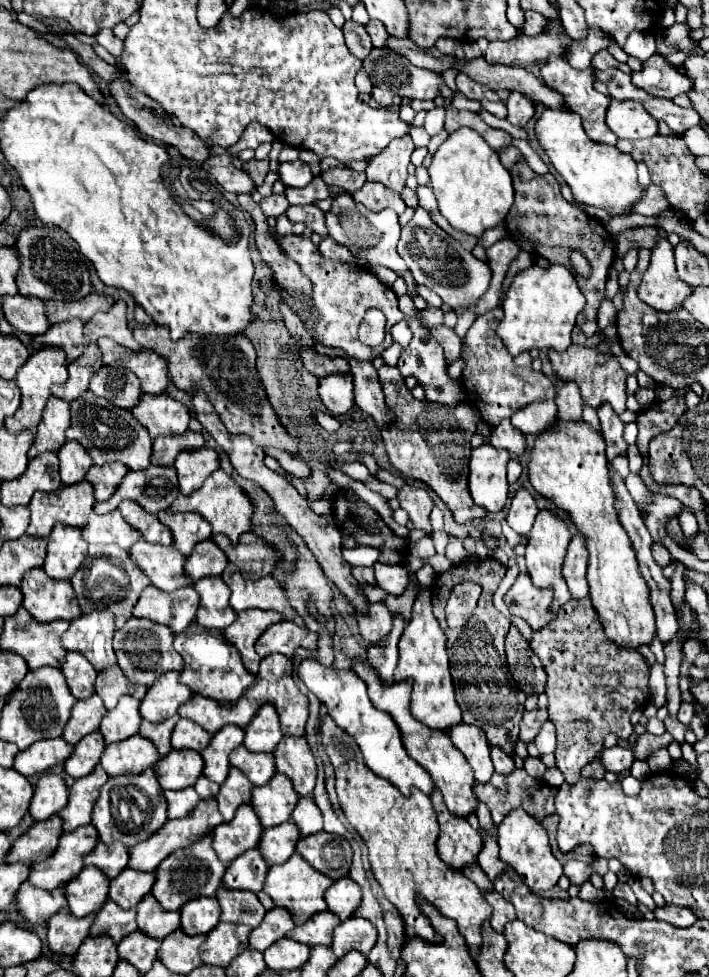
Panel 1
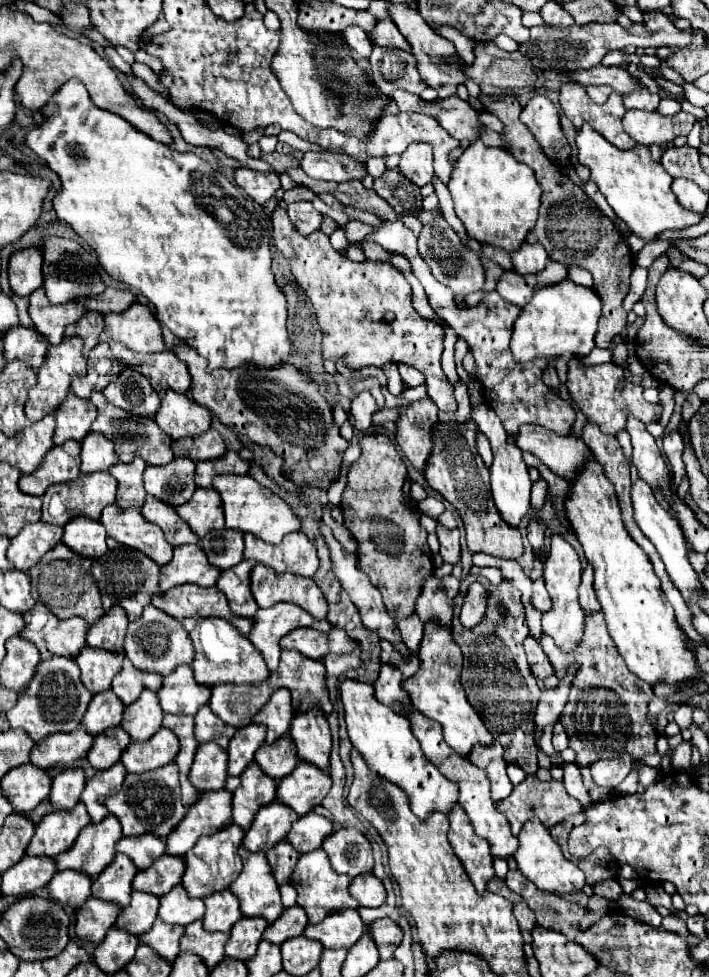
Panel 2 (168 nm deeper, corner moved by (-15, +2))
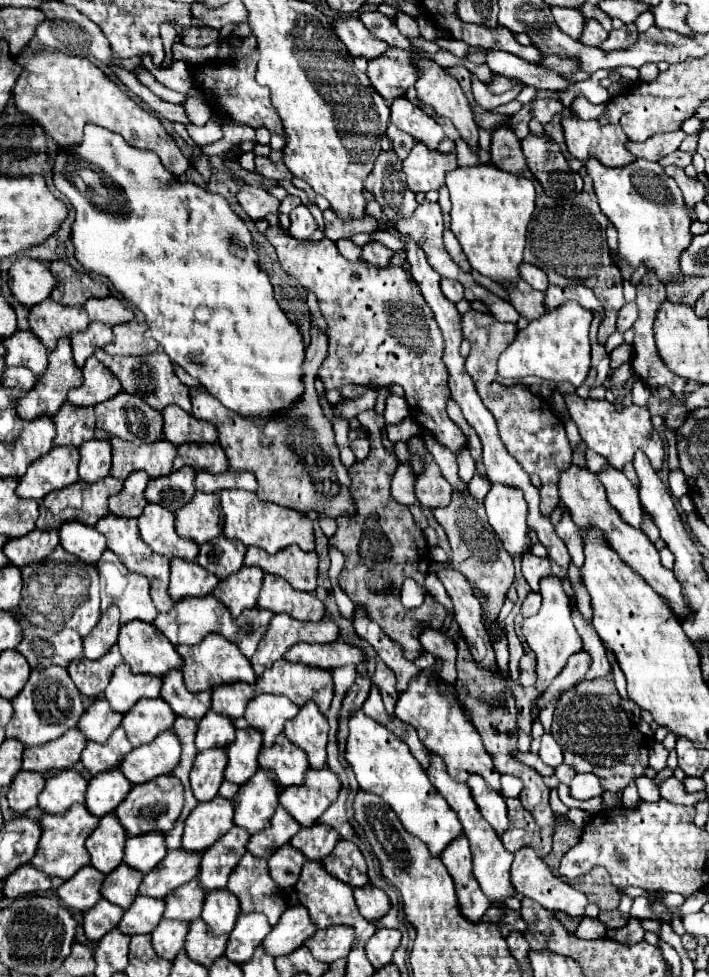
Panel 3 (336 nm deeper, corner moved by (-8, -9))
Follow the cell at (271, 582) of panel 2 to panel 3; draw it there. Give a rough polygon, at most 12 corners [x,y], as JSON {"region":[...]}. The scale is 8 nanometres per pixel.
{"region":[[266,575],[256,609],[322,621],[324,603]]}

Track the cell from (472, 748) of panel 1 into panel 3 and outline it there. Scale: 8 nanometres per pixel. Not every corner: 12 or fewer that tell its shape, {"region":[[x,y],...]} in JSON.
{"region":[[484,777],[468,785],[482,817],[498,835],[508,829],[506,799]]}

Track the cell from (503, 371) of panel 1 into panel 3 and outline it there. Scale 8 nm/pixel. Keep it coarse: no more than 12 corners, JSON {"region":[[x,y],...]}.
{"region":[[470,309],[466,371],[500,439],[542,481],[540,509],[560,503],[572,463],[564,425],[546,399],[496,381],[516,325]]}

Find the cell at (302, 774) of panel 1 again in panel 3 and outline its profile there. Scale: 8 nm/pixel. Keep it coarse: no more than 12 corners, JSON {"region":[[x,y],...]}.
{"region":[[314,701],[286,721],[284,735],[326,767],[328,721]]}

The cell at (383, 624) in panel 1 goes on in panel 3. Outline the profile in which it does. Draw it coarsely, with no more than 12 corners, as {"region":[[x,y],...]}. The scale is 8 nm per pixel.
{"region":[[376,663],[372,683],[380,689],[386,711],[394,713],[400,693],[388,665]]}

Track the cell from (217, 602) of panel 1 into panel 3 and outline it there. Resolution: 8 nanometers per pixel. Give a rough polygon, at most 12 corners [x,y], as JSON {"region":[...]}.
{"region":[[242,567],[212,595],[232,617],[252,609],[264,571]]}

